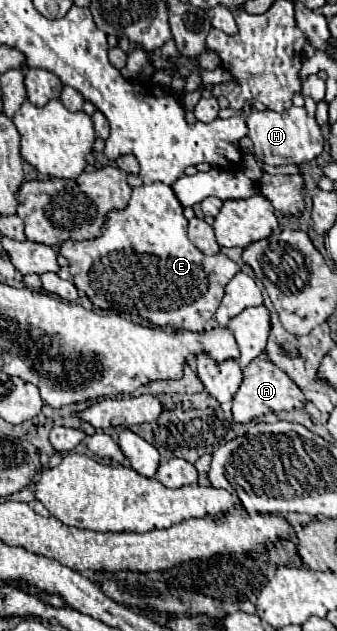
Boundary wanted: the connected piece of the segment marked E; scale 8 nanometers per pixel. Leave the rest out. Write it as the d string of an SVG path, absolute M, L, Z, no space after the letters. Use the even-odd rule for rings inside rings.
M144 184L134 188L128 208L112 212L108 224L100 238L90 242L72 242L60 246L60 254L70 260L70 272L78 290L84 290L96 308L106 308L114 312L136 314L146 318L154 326L162 328L186 328L192 332L206 330L214 322L214 314L224 298L226 284L240 272L240 266L232 262L222 252L214 256L202 254L186 236L188 220L184 218L183 206L174 196L172 188L166 184Z

